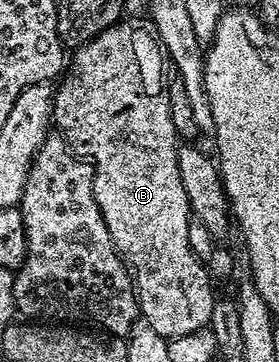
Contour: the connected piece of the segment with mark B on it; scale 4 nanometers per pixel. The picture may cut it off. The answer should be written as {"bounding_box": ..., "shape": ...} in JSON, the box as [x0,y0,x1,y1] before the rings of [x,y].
{"bounding_box":[52,22,215,338],"shape":[[[118,22],[113,24],[107,30],[100,32],[95,38],[91,38],[80,45],[74,51],[77,52],[74,56],[72,53],[71,72],[73,68],[73,72],[77,76],[71,77],[70,80],[62,79],[60,81],[60,84],[62,83],[61,88],[59,84],[53,99],[52,119],[55,121],[56,127],[57,124],[61,127],[58,129],[60,135],[65,137],[66,144],[73,149],[78,157],[88,158],[95,169],[93,193],[99,202],[99,210],[103,214],[103,222],[107,222],[107,230],[111,234],[113,244],[117,251],[120,252],[122,260],[131,269],[131,275],[137,290],[137,307],[144,323],[151,330],[155,330],[155,334],[166,338],[186,336],[187,334],[195,334],[196,332],[208,329],[215,299],[212,284],[214,281],[211,279],[211,273],[206,261],[199,259],[195,254],[195,250],[191,250],[191,241],[187,239],[191,209],[187,202],[187,190],[183,188],[183,178],[179,174],[179,158],[177,157],[179,137],[175,130],[175,122],[171,118],[171,102],[169,101],[169,82],[171,76],[170,73],[165,73],[167,57],[162,49],[161,41],[157,39],[156,35],[148,27],[145,27],[145,29],[140,28],[137,24],[125,23]]]}

